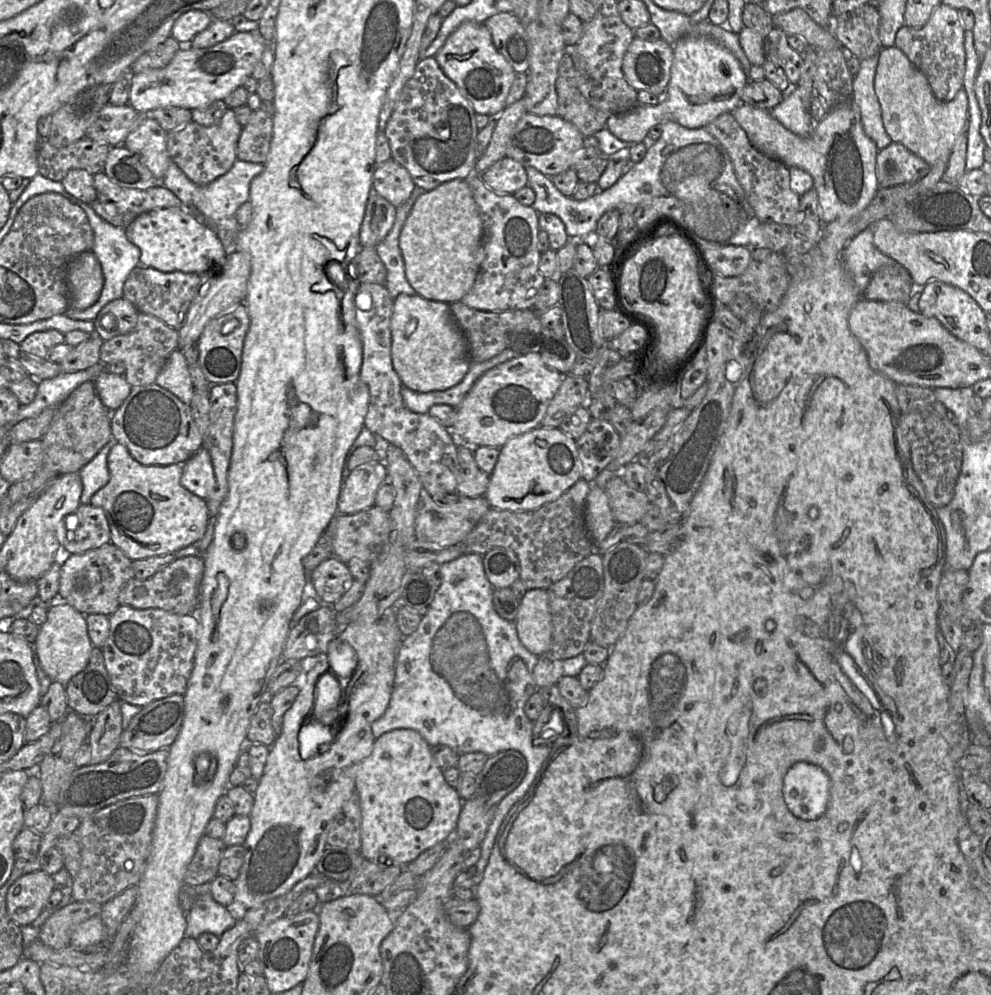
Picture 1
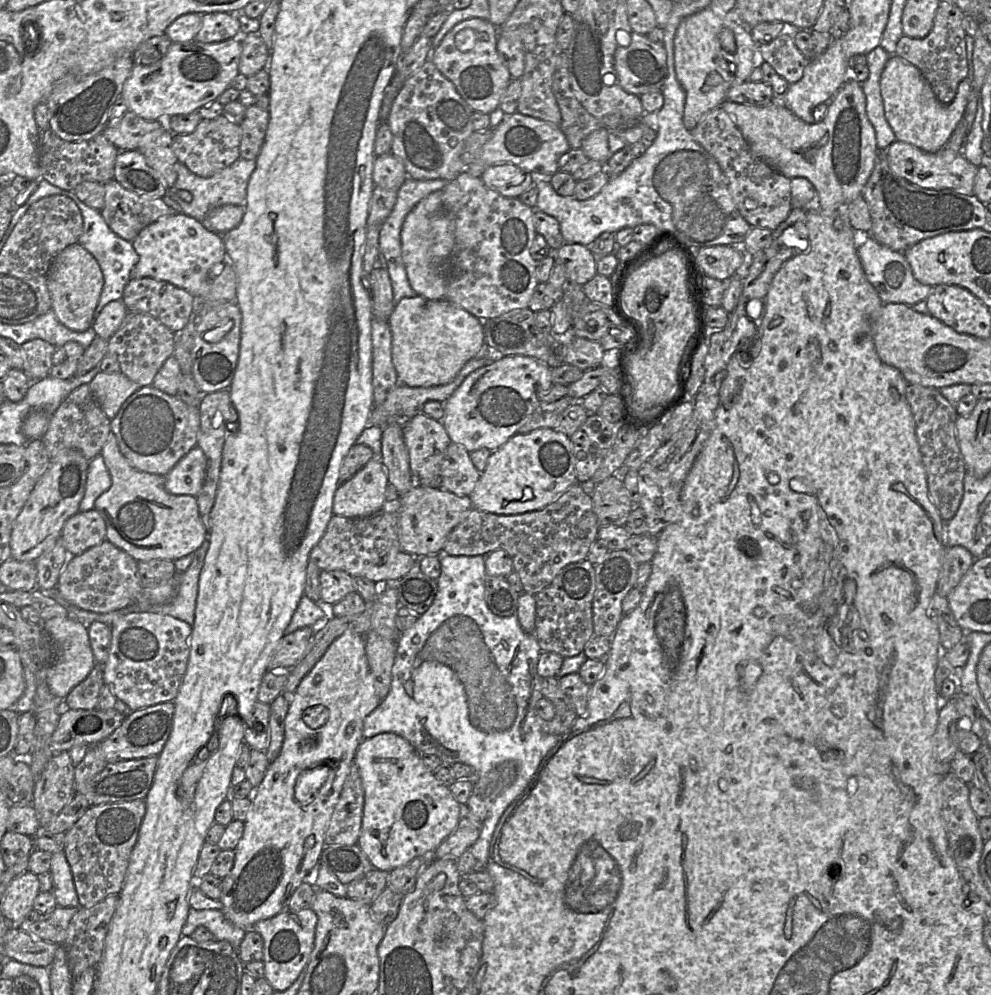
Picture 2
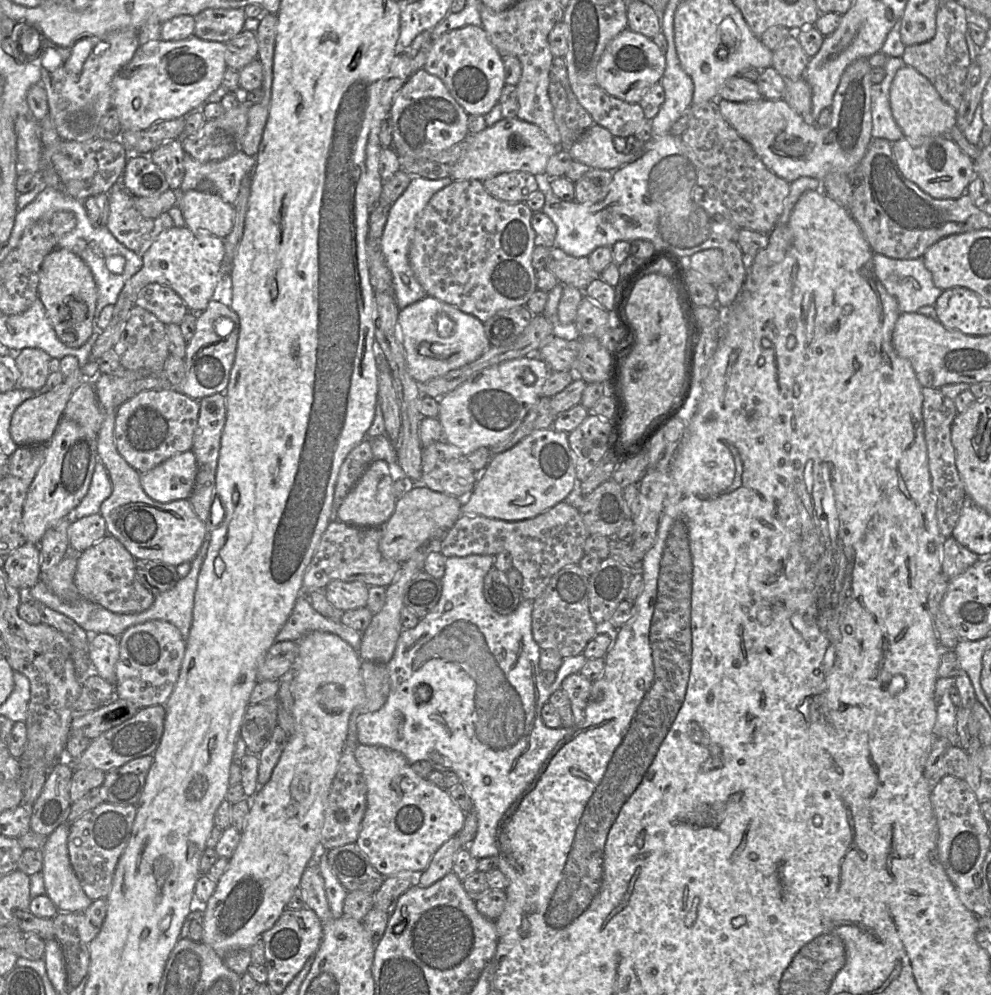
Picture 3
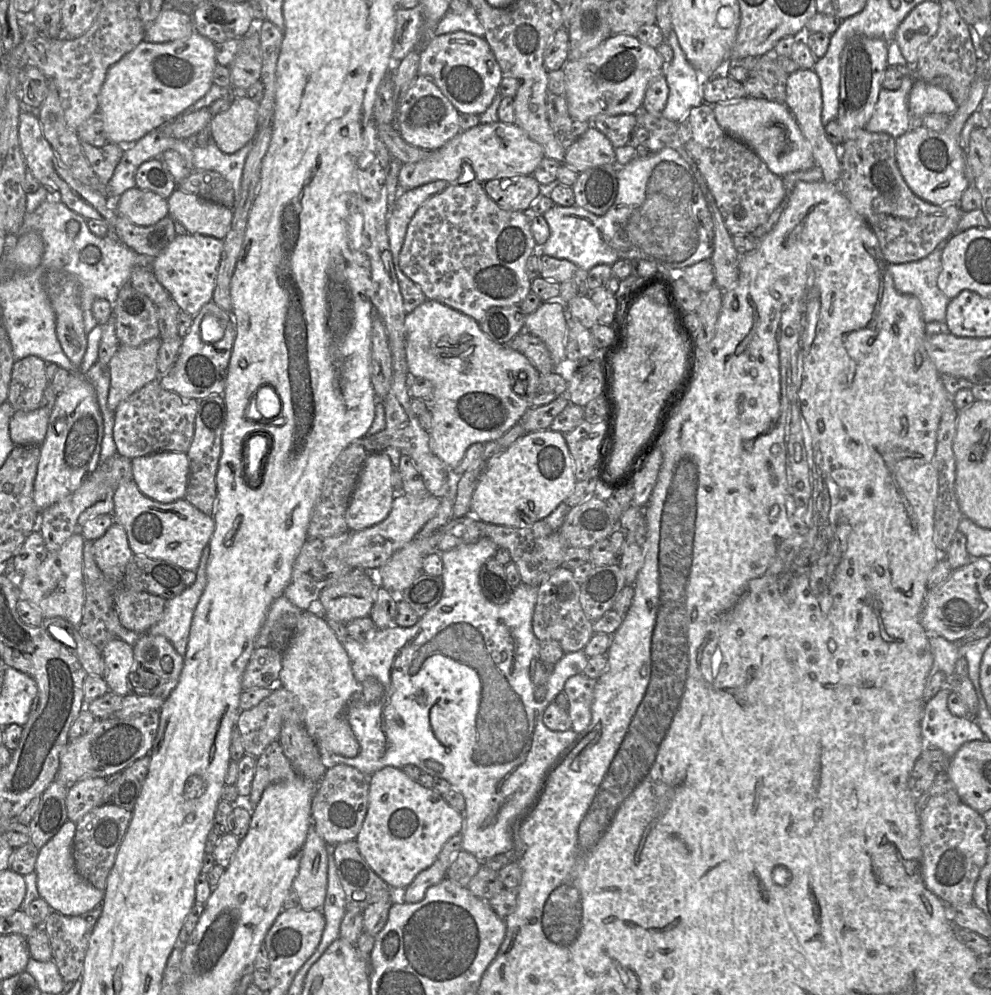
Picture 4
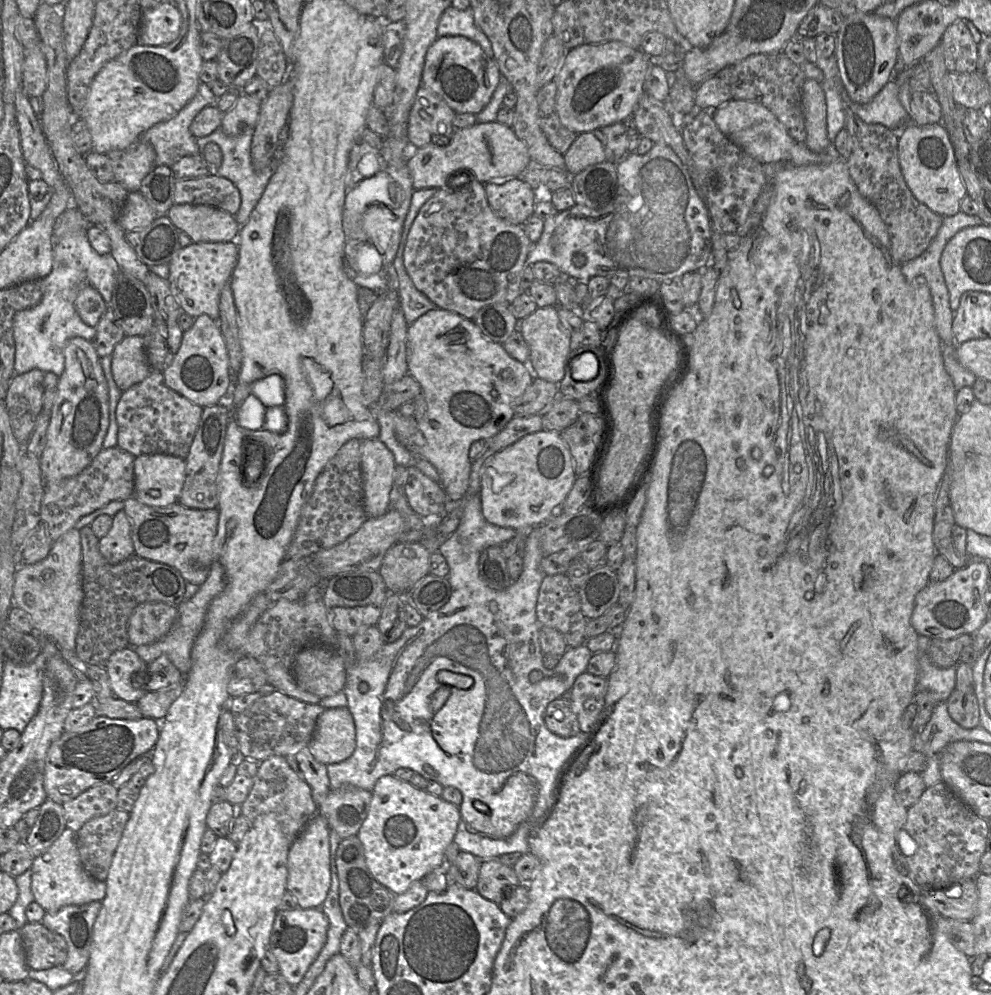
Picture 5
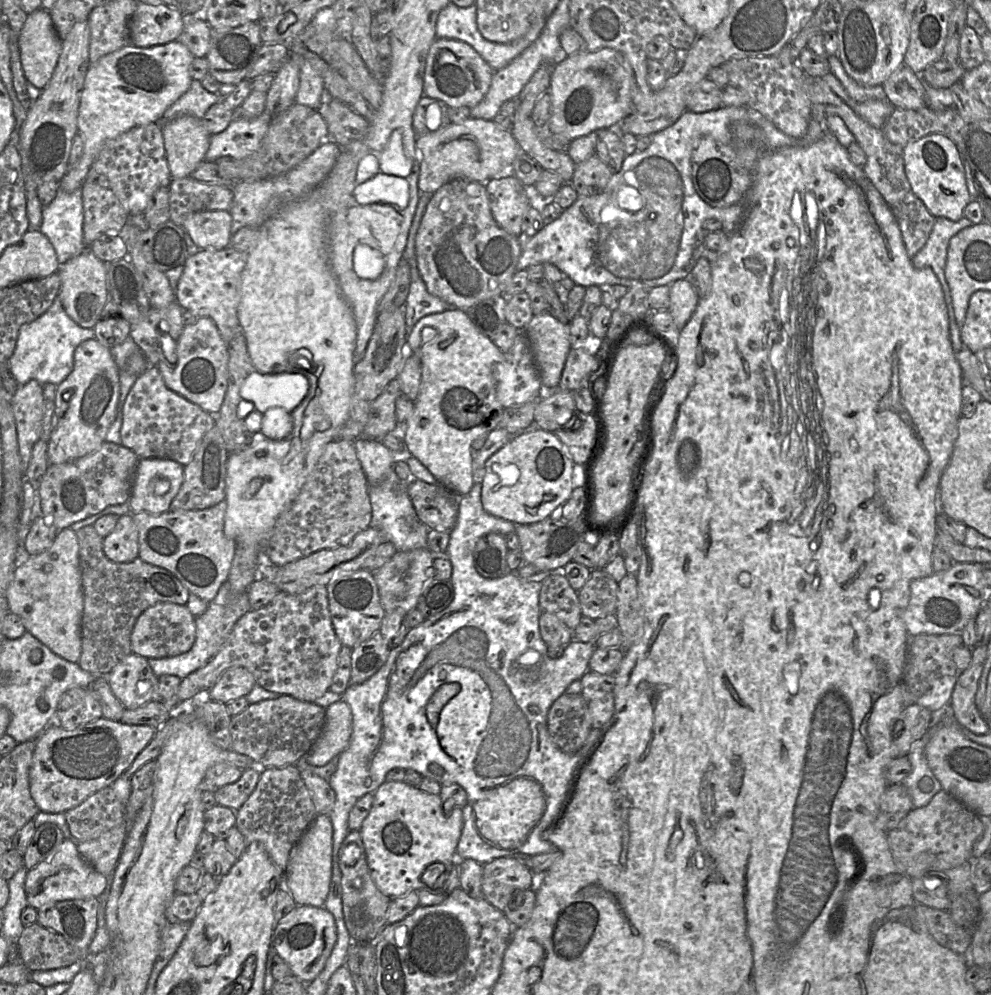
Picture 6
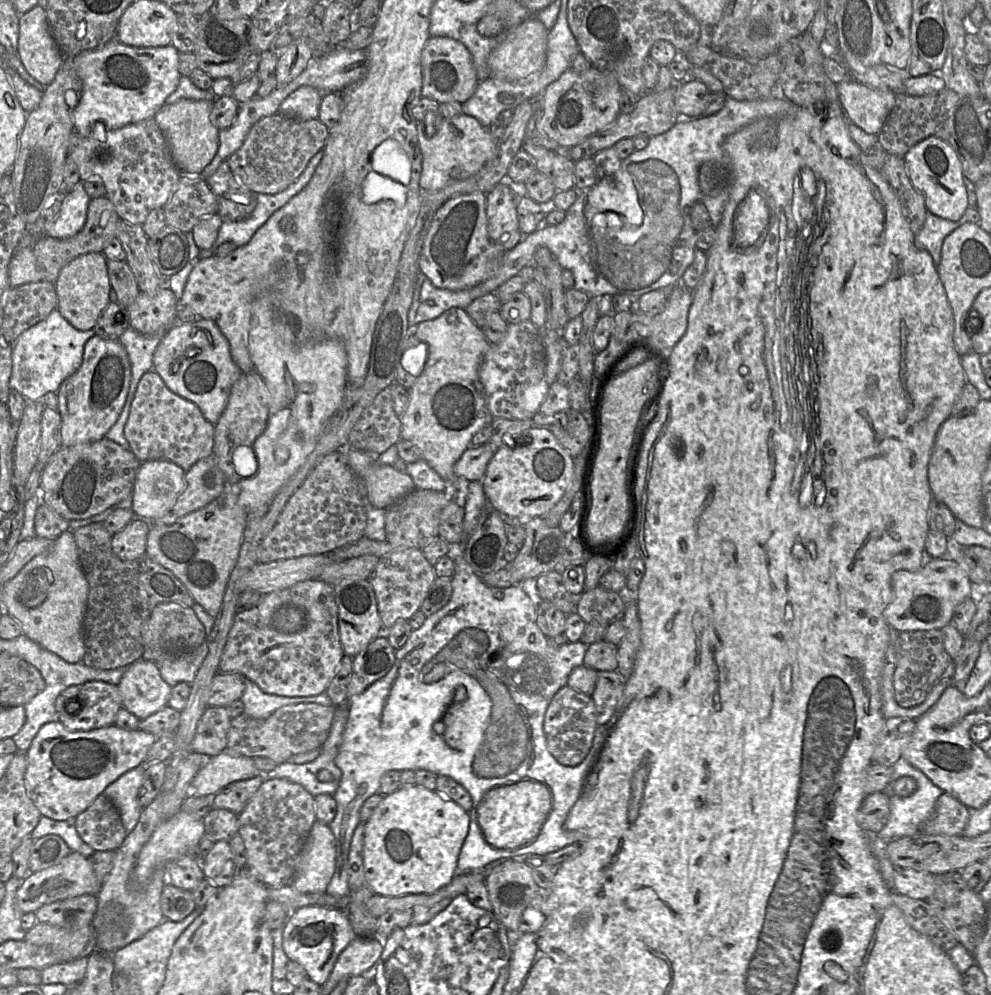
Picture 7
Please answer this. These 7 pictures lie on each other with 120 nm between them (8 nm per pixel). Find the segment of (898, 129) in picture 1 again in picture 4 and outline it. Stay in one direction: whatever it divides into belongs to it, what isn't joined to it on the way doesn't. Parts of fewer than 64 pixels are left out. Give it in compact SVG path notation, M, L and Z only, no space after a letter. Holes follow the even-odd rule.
M916 79L908 96L909 118L914 125L921 125L923 117L930 113L952 115L958 105L950 94L938 86Z

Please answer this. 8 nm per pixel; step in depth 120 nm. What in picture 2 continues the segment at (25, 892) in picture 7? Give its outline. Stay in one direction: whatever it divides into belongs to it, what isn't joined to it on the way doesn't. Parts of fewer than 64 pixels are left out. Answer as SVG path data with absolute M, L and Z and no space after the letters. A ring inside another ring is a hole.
M64 850L51 853L50 873L53 878L52 892L56 903L61 907L80 907L73 875Z

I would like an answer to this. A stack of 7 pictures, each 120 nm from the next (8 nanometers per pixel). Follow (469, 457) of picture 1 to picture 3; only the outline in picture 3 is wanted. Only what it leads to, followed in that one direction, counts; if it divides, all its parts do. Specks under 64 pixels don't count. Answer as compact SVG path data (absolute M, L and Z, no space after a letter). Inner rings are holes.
M440 440L423 447L421 455L424 486L459 499L466 498L473 490L481 472L473 470L458 447Z

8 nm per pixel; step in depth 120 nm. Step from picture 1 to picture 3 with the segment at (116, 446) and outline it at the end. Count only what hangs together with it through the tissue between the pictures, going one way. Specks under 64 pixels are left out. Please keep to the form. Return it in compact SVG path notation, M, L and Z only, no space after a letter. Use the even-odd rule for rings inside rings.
M116 411L104 412L97 435L98 459L105 466L112 483L111 496L100 507L107 534L121 542L136 560L161 561L174 567L191 563L207 538L205 523L198 518L188 499L160 503L145 493L140 482L141 474L116 449L115 415Z

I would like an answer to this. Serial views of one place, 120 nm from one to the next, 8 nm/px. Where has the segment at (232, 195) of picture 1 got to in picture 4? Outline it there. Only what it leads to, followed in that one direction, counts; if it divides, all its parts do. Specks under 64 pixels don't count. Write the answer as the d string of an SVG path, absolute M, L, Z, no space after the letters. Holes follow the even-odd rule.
M192 135L184 140L191 148L193 152L193 171L214 171L220 173L232 186L234 191L234 206L239 202L241 179L246 157L251 150L251 143L244 145L238 151L227 154L222 152L218 146L212 142L211 136L209 143L201 147L197 145L196 135Z

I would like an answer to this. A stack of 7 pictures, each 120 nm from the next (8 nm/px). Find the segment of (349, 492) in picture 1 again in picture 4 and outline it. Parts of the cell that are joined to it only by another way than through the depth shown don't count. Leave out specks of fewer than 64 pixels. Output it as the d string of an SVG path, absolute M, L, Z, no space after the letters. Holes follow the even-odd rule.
M384 452L369 453L349 502L345 520L349 531L359 531L382 522L390 513L395 490L392 486L393 465Z

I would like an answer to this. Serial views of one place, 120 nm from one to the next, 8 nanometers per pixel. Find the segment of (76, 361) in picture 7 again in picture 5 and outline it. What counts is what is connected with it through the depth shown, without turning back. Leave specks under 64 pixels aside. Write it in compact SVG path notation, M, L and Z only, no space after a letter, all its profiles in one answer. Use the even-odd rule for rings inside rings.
M87 234L55 238L53 267L41 281L43 296L40 303L33 308L18 311L13 317L15 375L39 369L60 377L65 368L66 342L74 337L81 337L87 341L93 341L96 337L96 328L85 324L75 309L74 302L79 290L84 285L91 285L108 305L112 299L115 277L120 270L111 253L101 255L92 248Z

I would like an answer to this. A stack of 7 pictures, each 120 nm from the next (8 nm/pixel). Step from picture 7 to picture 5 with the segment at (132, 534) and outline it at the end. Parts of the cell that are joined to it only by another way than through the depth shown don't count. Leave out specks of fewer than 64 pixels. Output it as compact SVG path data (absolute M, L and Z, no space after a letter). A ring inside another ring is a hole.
M124 511L113 516L109 532L99 539L99 550L110 564L119 564L134 555L132 529L129 517Z

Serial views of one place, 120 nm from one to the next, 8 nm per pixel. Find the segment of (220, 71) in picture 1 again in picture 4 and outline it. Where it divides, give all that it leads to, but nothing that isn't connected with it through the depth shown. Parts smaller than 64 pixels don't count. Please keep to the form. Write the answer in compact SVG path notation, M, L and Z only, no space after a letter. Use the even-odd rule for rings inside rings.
M196 31L187 38L171 42L143 40L108 69L101 87L97 112L102 116L108 142L118 144L124 150L149 132L186 113L210 89L216 64L215 43Z

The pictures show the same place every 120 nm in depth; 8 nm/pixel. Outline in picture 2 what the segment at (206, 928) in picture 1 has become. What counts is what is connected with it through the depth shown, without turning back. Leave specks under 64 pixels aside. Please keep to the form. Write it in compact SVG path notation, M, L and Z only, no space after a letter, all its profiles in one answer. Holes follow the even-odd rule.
M190 908L181 935L190 936L199 926L206 927L216 940L229 942L238 953L246 931L228 921L221 910L196 910Z

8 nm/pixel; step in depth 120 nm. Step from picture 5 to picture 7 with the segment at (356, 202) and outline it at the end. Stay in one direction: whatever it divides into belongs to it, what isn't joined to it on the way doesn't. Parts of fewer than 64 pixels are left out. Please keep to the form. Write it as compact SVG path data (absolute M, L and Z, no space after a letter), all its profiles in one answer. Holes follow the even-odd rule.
M375 171L366 176L362 192L362 199L366 204L388 199L394 201L398 207L404 207L407 200L407 186Z

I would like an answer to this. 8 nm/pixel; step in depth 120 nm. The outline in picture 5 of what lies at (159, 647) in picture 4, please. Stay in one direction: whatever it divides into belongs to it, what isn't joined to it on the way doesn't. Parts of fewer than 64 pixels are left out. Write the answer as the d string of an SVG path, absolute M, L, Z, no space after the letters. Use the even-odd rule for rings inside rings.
M161 655L147 665L148 672L132 675L135 687L143 687L147 692L165 689L170 685L183 682L185 676L171 663L166 655Z

